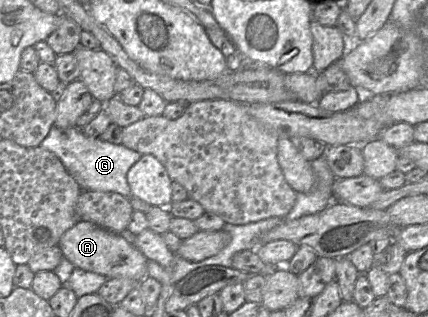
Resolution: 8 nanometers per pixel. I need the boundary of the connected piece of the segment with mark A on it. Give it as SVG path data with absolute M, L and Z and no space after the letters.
M78 220L61 236L58 246L63 256L75 268L107 278L129 278L142 281L147 277L148 260L132 243L129 243L121 234L107 231L89 221Z

